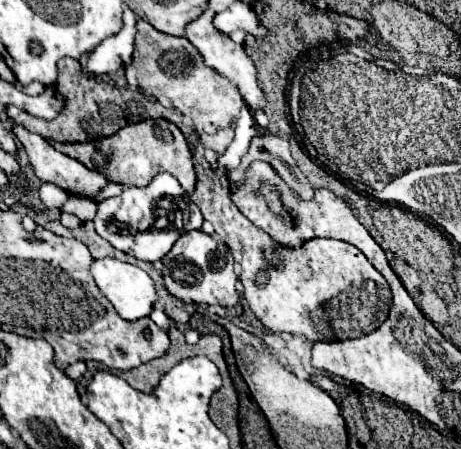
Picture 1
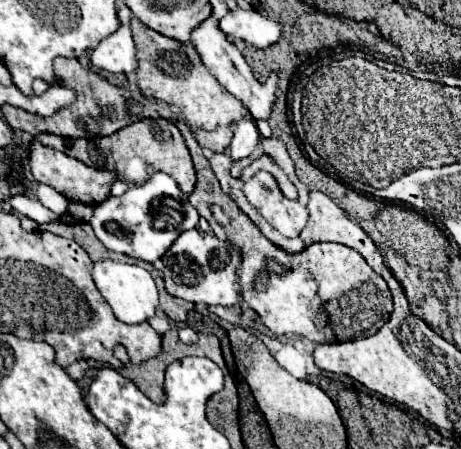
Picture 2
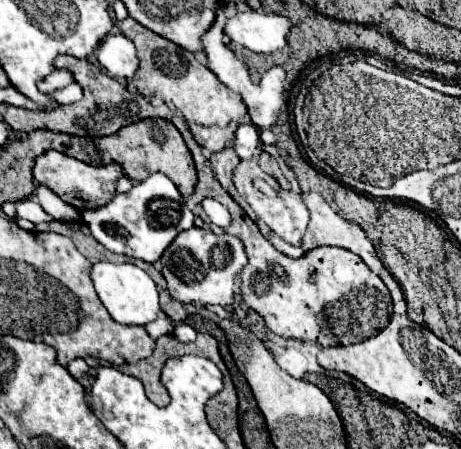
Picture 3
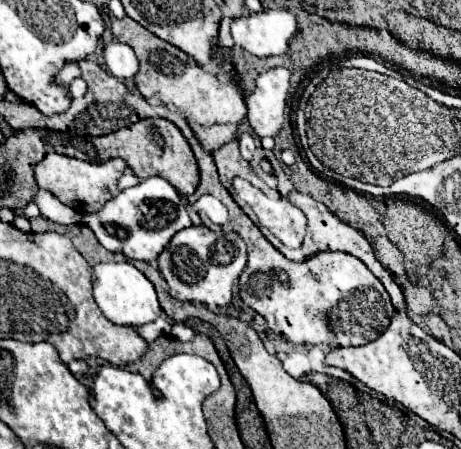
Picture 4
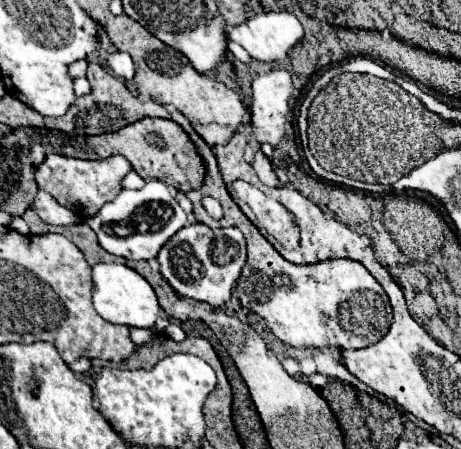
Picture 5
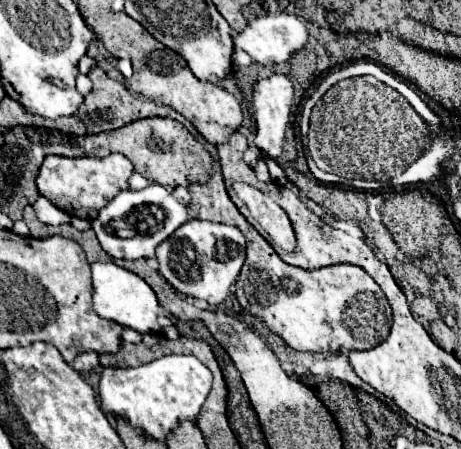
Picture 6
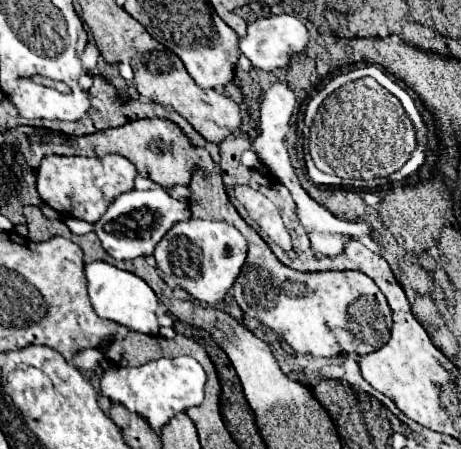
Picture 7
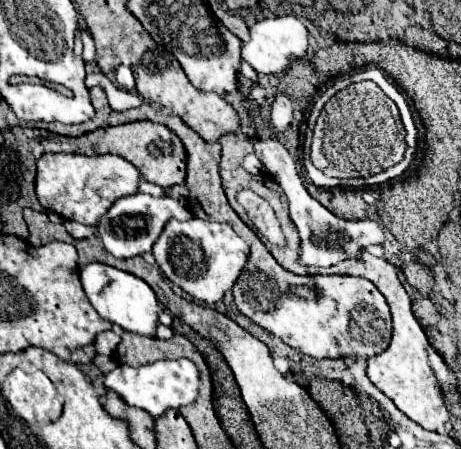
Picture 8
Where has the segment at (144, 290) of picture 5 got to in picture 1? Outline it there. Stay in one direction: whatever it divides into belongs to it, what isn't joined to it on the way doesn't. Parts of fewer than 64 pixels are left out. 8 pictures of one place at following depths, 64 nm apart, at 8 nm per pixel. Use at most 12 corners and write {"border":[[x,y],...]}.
{"border":[[116,258],[94,260],[96,286],[120,318],[150,316],[152,278]]}

